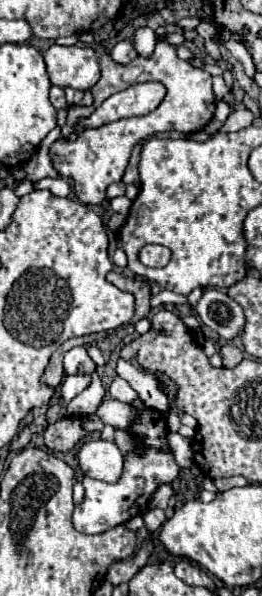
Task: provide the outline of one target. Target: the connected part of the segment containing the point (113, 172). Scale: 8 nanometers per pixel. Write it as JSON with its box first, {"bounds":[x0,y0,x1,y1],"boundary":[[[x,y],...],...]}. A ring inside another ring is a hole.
{"bounds":[49,39,215,205],"boundary":[[[159,39],[151,57],[147,57],[147,59],[137,57],[129,65],[117,65],[111,61],[111,57],[107,53],[101,55],[101,79],[91,87],[91,91],[95,91],[95,103],[91,107],[71,107],[69,115],[67,115],[67,123],[61,129],[63,135],[73,133],[77,121],[83,117],[89,117],[107,97],[111,97],[135,83],[145,83],[145,81],[159,81],[159,83],[167,85],[167,95],[163,97],[163,101],[159,103],[157,109],[153,109],[151,113],[141,115],[141,117],[129,117],[125,121],[107,123],[97,129],[83,129],[83,131],[79,131],[75,141],[65,141],[65,137],[61,137],[59,141],[55,141],[51,145],[49,153],[53,159],[53,167],[61,173],[63,179],[73,179],[74,183],[77,183],[77,190],[74,193],[81,203],[97,205],[105,199],[105,189],[111,183],[121,181],[125,167],[129,163],[129,157],[131,157],[131,149],[137,145],[137,141],[143,141],[149,135],[163,133],[163,131],[179,131],[179,133],[203,131],[203,127],[213,119],[215,95],[211,89],[211,75],[193,67],[187,61],[181,61],[177,57],[177,49],[171,43]],[[137,67],[141,67],[139,73],[137,73]],[[129,73],[133,73],[133,81],[125,81],[125,79],[129,79]]]}

